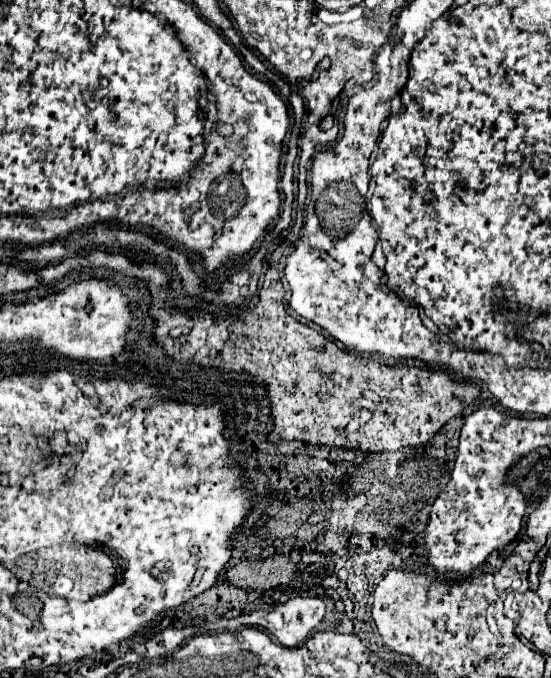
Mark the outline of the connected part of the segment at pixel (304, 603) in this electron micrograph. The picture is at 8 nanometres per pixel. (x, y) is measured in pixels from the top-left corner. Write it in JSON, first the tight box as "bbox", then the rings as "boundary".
{"bbox":[274,597,326,647],"boundary":[[[298,597],[280,605],[280,613],[284,617],[284,627],[274,629],[274,635],[284,647],[296,647],[304,643],[310,637],[310,633],[322,623],[326,607],[318,597]]]}

